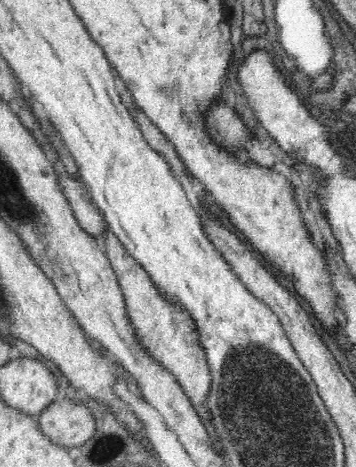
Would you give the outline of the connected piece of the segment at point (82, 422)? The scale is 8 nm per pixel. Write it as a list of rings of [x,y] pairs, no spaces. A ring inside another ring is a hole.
[[[69,398],[53,401],[35,420],[42,435],[67,448],[82,446],[96,432],[92,411]]]

